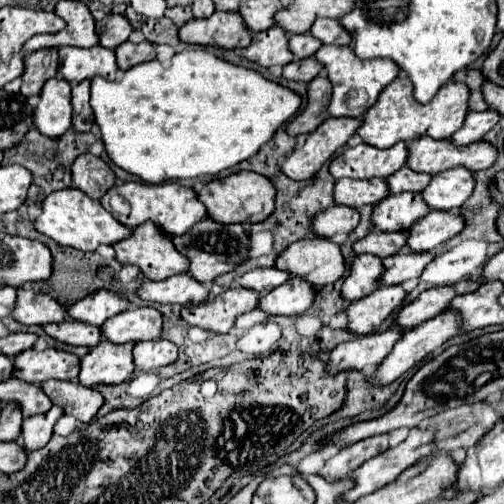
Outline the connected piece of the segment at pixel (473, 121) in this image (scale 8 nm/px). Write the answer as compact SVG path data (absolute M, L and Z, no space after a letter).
M484 110L484 112L470 112L466 116L466 122L462 130L458 130L452 140L454 144L472 144L484 138L488 130L492 130L500 120L500 114L496 110Z

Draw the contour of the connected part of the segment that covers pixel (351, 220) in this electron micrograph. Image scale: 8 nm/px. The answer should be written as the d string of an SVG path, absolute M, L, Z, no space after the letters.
M332 206L314 218L314 234L332 238L334 234L350 234L360 222L360 212L350 206Z

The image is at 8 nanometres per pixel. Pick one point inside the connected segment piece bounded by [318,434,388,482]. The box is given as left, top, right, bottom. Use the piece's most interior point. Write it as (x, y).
(338, 467)

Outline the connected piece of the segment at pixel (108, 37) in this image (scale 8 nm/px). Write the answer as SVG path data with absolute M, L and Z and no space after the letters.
M110 14L108 20L100 20L96 24L96 32L100 34L100 44L104 48L118 48L122 42L128 40L128 36L132 34L132 24L130 20L126 20L126 16L120 16L120 14Z

